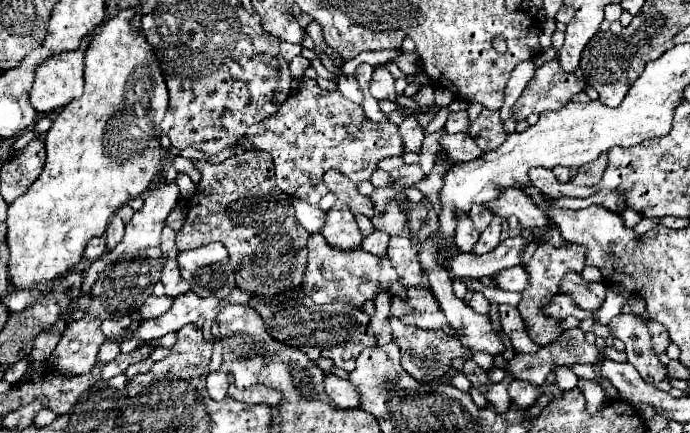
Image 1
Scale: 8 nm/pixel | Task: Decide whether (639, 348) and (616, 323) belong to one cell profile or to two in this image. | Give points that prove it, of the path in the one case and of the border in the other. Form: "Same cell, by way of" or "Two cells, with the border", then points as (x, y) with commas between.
Same cell, by way of (644, 341), (639, 327)

